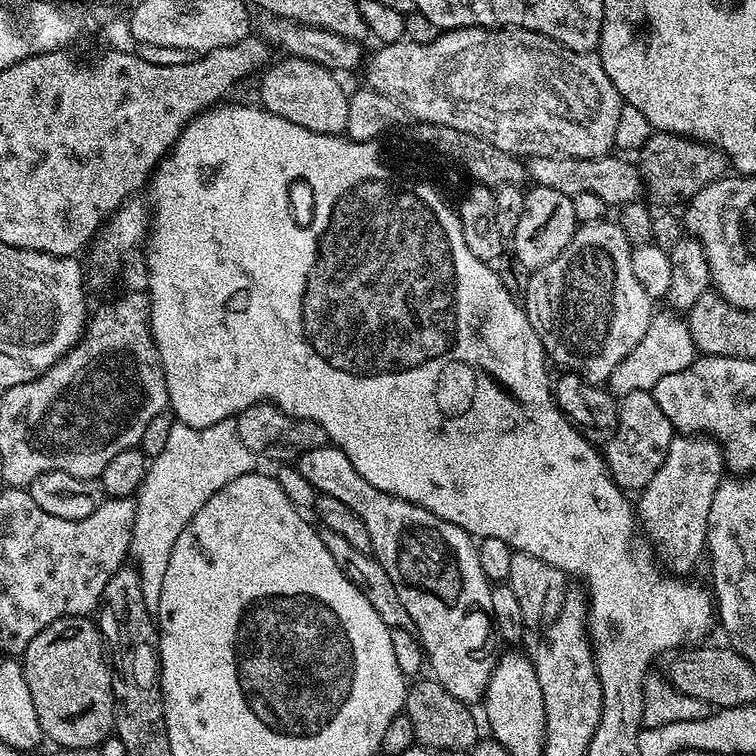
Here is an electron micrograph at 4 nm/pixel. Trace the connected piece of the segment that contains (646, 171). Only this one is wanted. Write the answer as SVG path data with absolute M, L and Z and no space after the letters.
M653 131L651 138L640 148L638 153L638 167L643 191L656 204L676 204L683 198L691 198L702 190L702 186L710 186L710 182L719 180L726 172L726 157L719 148L712 144L703 144L690 136L680 136L677 132Z

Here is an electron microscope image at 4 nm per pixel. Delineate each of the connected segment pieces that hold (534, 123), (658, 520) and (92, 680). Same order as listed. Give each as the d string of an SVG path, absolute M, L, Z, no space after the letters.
M519 26L515 28L453 28L444 30L437 35L434 42L419 44L409 40L399 40L393 44L377 47L372 57L367 57L368 84L371 91L390 98L400 108L401 113L413 116L413 121L422 124L441 124L454 126L454 130L466 130L466 134L474 134L486 142L490 142L498 150L506 150L511 156L531 158L533 156L573 156L574 158L598 158L607 156L614 148L614 129L618 126L618 114L622 103L612 79L606 74L599 55L592 52L571 52L569 48L560 45L548 36L531 32Z
M676 434L673 435L672 441L670 442L670 450L666 450L666 462L662 462L662 466L658 466L658 474L654 474L654 478L650 478L650 482L643 490L639 493L640 504L638 500L638 524L642 529L643 535L644 532L649 536L650 539L656 543L656 552L655 555L659 557L661 561L665 560L670 567L673 568L673 573L676 574L686 574L690 568L694 567L696 564L696 559L699 558L700 552L705 551L707 542L708 542L708 518L710 514L710 502L714 500L714 490L720 485L722 477L725 475L726 465L724 463L724 449L721 447L717 441L713 440L712 437L706 436L703 434Z
M63 616L46 626L22 653L26 686L34 698L40 731L64 750L95 748L113 735L116 703L112 689L112 670L106 645L95 619Z

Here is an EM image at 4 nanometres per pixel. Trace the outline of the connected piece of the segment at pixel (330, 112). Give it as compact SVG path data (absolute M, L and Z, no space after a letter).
M289 56L280 58L277 64L269 63L262 75L259 103L270 114L278 114L278 118L286 118L286 122L294 122L294 126L306 126L306 130L314 130L314 134L343 136L347 133L349 93L336 81L339 80L337 73L309 60Z

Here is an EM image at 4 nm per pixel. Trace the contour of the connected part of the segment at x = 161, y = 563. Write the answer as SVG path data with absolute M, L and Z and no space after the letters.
M235 419L223 420L214 426L191 428L185 424L173 423L173 428L164 436L164 445L160 453L151 457L148 473L142 486L135 494L136 513L134 514L134 530L130 542L130 560L138 574L138 582L142 586L142 598L146 601L146 610L155 613L158 602L162 602L162 582L166 578L166 565L170 563L170 553L174 550L174 542L178 542L178 534L186 530L186 526L202 510L202 506L218 490L225 488L234 478L251 476L257 471L258 457L255 452L238 438Z

